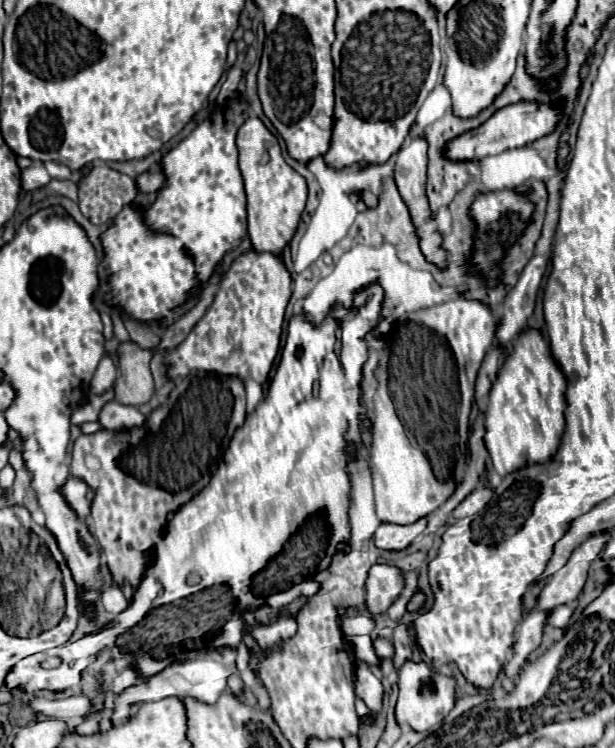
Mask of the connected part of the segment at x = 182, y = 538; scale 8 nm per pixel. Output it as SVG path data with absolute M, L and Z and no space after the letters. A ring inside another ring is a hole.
M373 284L355 294L353 306L349 310L331 310L321 326L305 322L303 316L291 318L287 340L281 352L281 366L277 366L267 398L247 416L245 424L231 438L223 462L219 464L219 470L211 478L209 486L205 486L173 516L173 520L169 520L165 538L155 546L155 564L147 568L141 586L135 590L133 604L129 604L129 608L121 612L113 622L109 622L99 634L91 634L77 642L67 642L67 646L31 654L19 660L7 676L5 684L9 688L21 688L33 694L39 690L57 692L77 686L83 668L95 662L101 650L111 648L113 652L119 652L115 650L115 642L121 636L119 630L131 630L143 620L149 610L171 604L179 598L187 598L215 584L229 584L233 596L239 598L239 592L245 590L247 584L251 584L251 576L263 570L267 562L283 550L283 546L287 544L287 536L291 536L295 528L300 528L306 520L316 515L326 520L329 532L325 556L318 564L318 570L329 567L332 557L337 554L337 542L349 540L349 478L345 472L349 454L345 452L345 448L349 442L355 446L361 444L359 414L365 412L365 408L361 402L359 382L361 366L367 360L367 344L363 342L363 336L377 324L381 302L383 290Z

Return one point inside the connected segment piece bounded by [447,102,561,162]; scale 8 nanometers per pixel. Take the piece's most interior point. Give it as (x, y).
(514, 126)

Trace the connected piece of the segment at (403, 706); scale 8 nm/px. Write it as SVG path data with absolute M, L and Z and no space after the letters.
M407 660L399 674L397 674L397 686L399 686L399 698L395 706L395 722L399 726L409 726L415 732L425 732L437 724L443 722L443 718L451 712L455 706L455 678L435 672L427 662L413 662Z

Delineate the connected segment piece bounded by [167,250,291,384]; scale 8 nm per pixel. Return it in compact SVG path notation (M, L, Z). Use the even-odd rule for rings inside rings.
M249 250L233 262L231 270L221 280L211 308L195 324L191 334L167 354L167 364L171 364L169 378L187 376L191 370L207 370L239 376L243 382L253 378L263 384L279 350L283 312L289 298L291 274L283 260L269 252L257 254Z

